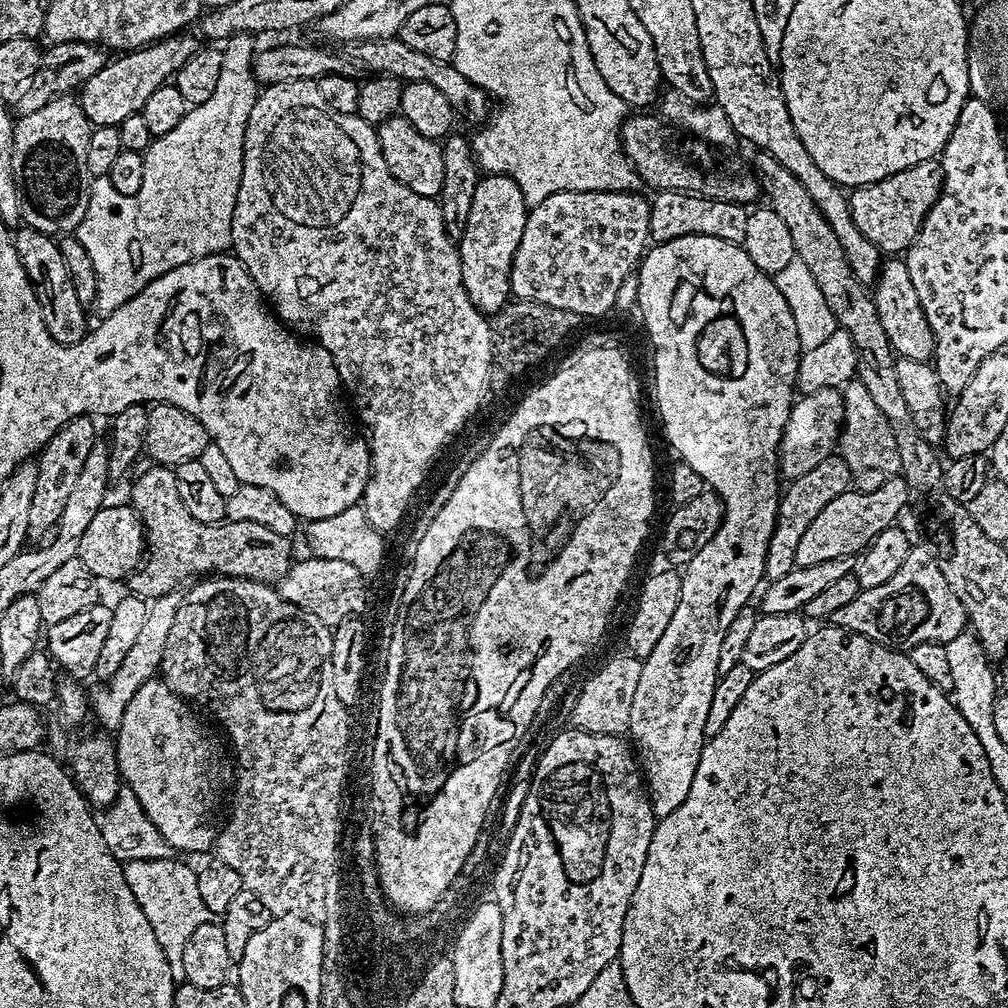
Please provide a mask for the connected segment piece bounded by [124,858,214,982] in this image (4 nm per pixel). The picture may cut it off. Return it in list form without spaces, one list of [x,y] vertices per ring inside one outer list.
[[[180,858],[130,861],[124,864],[124,877],[130,894],[134,894],[138,906],[142,906],[142,914],[146,914],[146,922],[150,922],[150,930],[154,930],[154,938],[158,938],[173,981],[180,982],[184,980],[182,950],[186,950],[186,941],[198,926],[209,923],[214,914],[206,910],[206,902],[200,897],[197,869],[176,859]]]

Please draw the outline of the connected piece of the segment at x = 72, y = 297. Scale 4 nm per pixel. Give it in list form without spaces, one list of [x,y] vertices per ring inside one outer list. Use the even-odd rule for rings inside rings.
[[[27,226],[15,229],[14,239],[18,258],[36,289],[36,297],[42,306],[42,322],[46,322],[46,330],[50,330],[50,338],[54,338],[54,342],[63,344],[82,342],[90,331],[87,316],[89,313],[86,307],[78,302],[70,271],[66,268],[65,259],[62,258],[57,241]]]

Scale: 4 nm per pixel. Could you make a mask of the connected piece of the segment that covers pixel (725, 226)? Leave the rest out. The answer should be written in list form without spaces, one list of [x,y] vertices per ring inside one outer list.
[[[660,190],[650,200],[649,237],[656,244],[665,244],[683,236],[709,236],[722,238],[731,244],[743,245],[746,238],[746,218],[749,209],[732,200],[722,200],[715,195],[697,194],[687,190]]]

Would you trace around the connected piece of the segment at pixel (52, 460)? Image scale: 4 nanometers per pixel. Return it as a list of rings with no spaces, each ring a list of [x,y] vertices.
[[[86,415],[66,422],[66,426],[62,426],[54,434],[54,438],[50,438],[50,442],[46,442],[46,446],[40,449],[35,461],[38,466],[38,482],[34,485],[34,499],[30,502],[29,537],[38,538],[50,526],[59,525],[62,510],[70,498],[72,487],[76,485],[78,474],[81,473],[90,450],[98,443],[96,424],[92,420],[95,419],[91,415]]]

